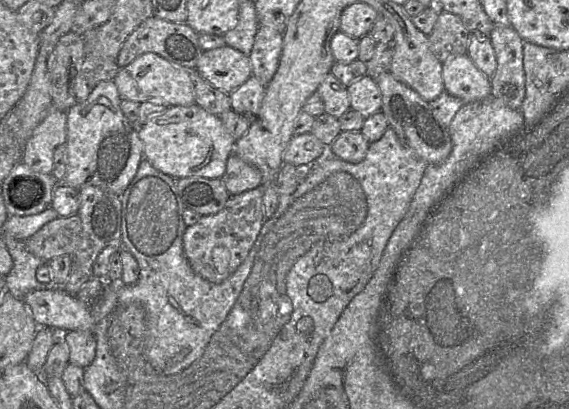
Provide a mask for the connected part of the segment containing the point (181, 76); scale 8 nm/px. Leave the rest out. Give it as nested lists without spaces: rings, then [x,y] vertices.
[[[144,53],[119,69],[113,81],[122,100],[137,103],[155,101],[166,106],[190,106],[195,103],[193,73],[155,53]]]

